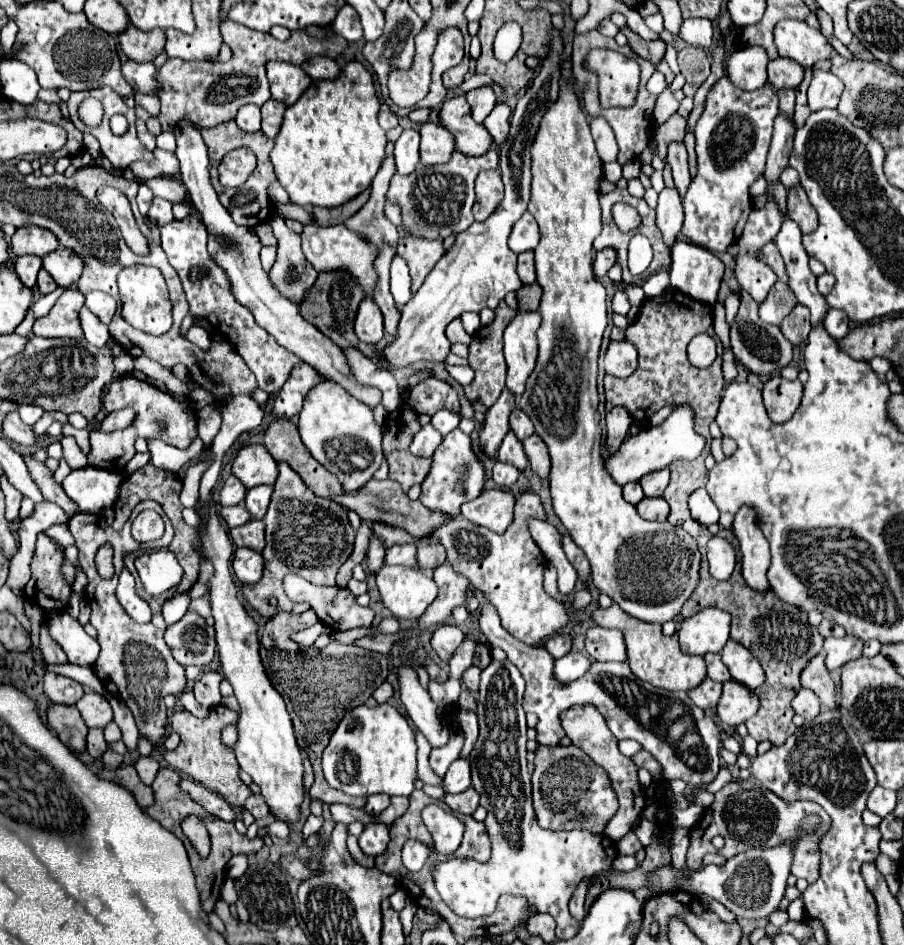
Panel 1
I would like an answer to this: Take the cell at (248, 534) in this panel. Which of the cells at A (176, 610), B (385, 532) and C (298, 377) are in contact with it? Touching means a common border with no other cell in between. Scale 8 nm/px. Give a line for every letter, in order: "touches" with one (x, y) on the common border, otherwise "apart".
A: apart
B: apart
C: apart

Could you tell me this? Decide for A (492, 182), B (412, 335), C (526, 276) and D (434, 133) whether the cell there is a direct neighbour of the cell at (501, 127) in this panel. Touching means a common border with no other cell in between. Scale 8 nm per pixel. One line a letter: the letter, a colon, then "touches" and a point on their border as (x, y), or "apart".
A: apart
B: touches (508, 132)
C: apart
D: apart

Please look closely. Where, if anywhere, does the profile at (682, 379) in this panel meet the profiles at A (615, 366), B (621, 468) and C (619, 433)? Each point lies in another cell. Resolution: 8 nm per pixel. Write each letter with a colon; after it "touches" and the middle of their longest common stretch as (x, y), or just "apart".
A: touches (636, 361)
B: touches (694, 420)
C: touches (625, 408)

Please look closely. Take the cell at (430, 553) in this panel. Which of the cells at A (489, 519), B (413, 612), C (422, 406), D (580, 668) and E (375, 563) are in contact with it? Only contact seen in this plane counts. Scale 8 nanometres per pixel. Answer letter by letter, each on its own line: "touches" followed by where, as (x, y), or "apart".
A: apart
B: touches (423, 570)
C: apart
D: apart
E: apart

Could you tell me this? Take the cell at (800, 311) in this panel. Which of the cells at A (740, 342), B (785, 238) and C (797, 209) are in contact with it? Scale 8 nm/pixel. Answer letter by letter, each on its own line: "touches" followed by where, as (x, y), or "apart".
A: touches (786, 338)
B: touches (809, 311)
C: apart

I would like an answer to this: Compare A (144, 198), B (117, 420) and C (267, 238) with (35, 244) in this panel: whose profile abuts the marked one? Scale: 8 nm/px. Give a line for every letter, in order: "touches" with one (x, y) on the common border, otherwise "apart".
A: apart
B: apart
C: apart

